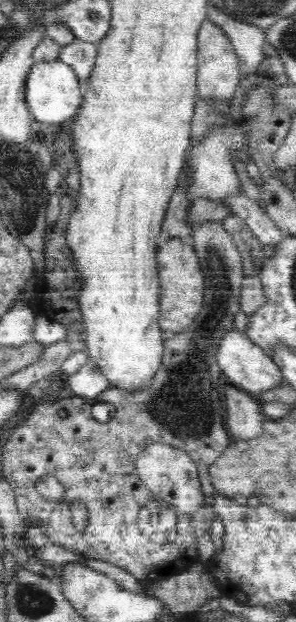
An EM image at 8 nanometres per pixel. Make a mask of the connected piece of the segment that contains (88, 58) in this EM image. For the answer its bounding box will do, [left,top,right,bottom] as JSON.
[58,38,98,94]

